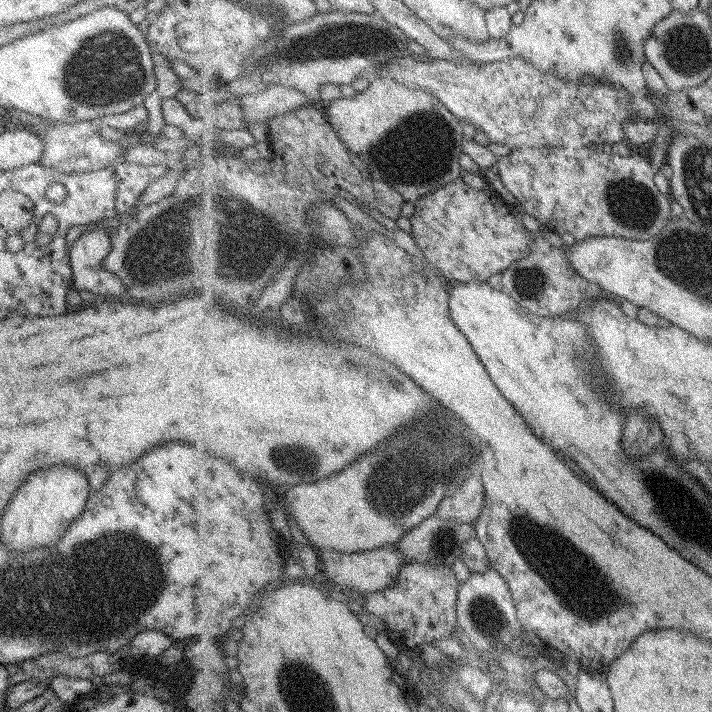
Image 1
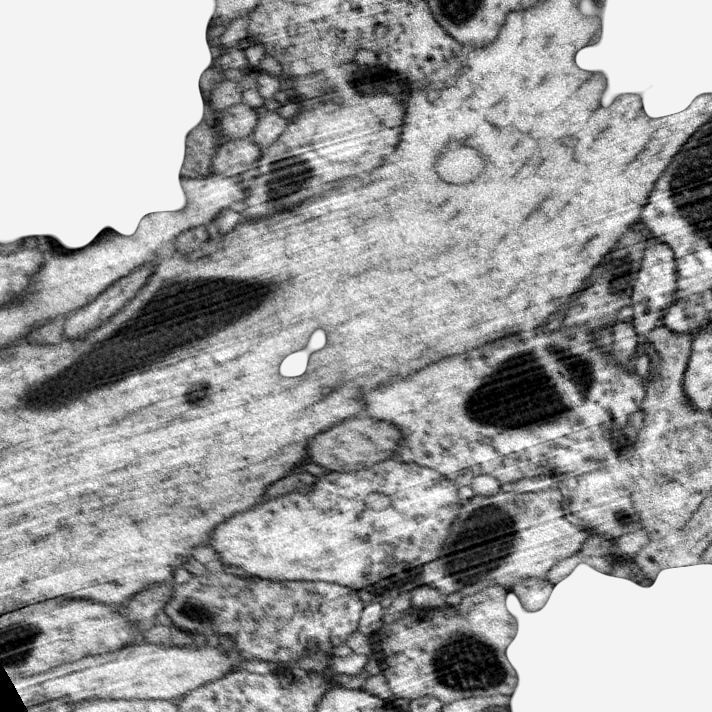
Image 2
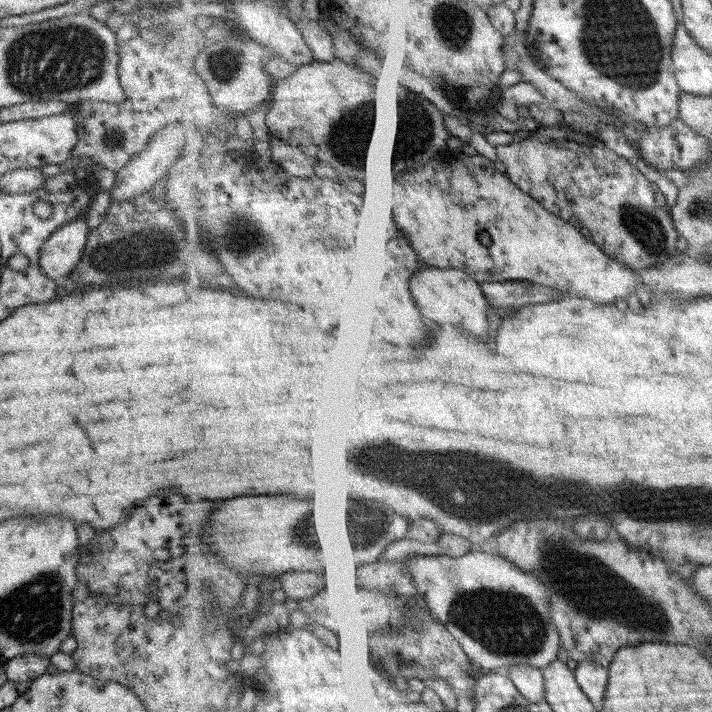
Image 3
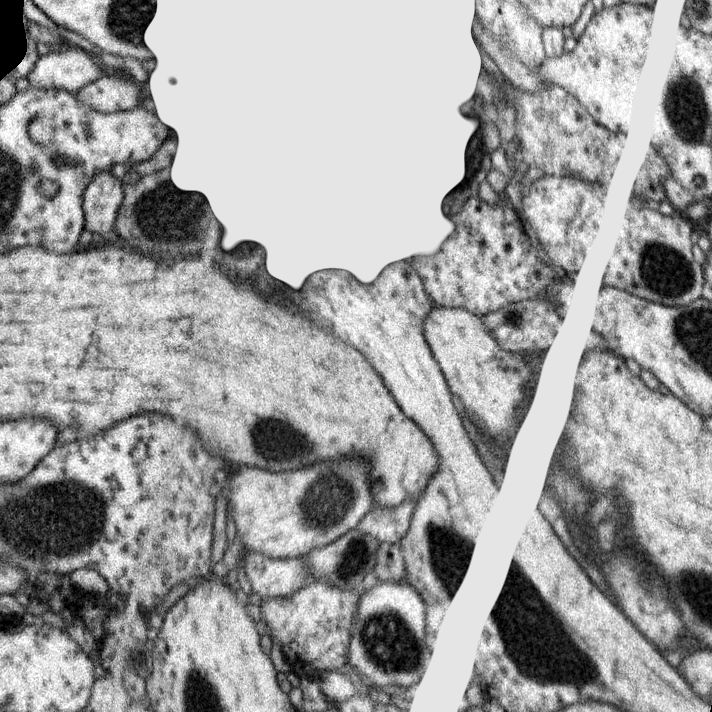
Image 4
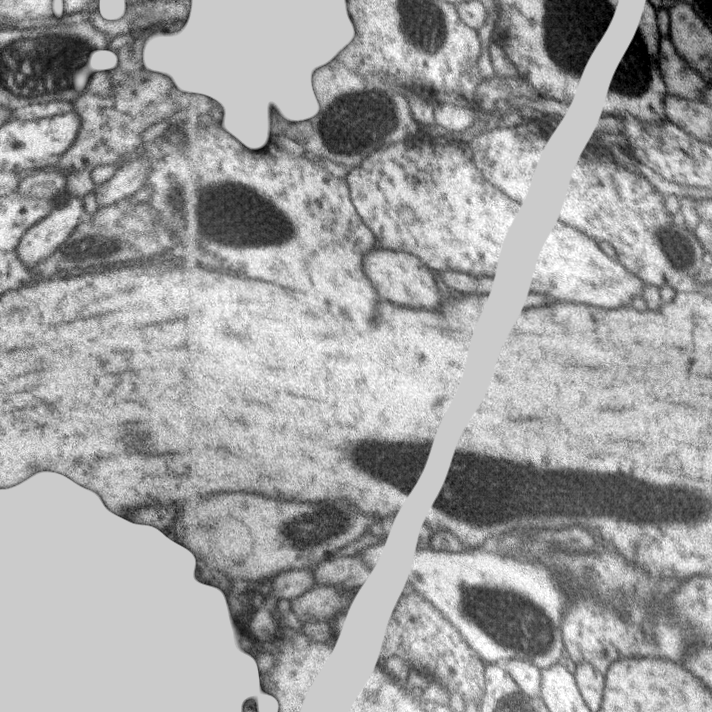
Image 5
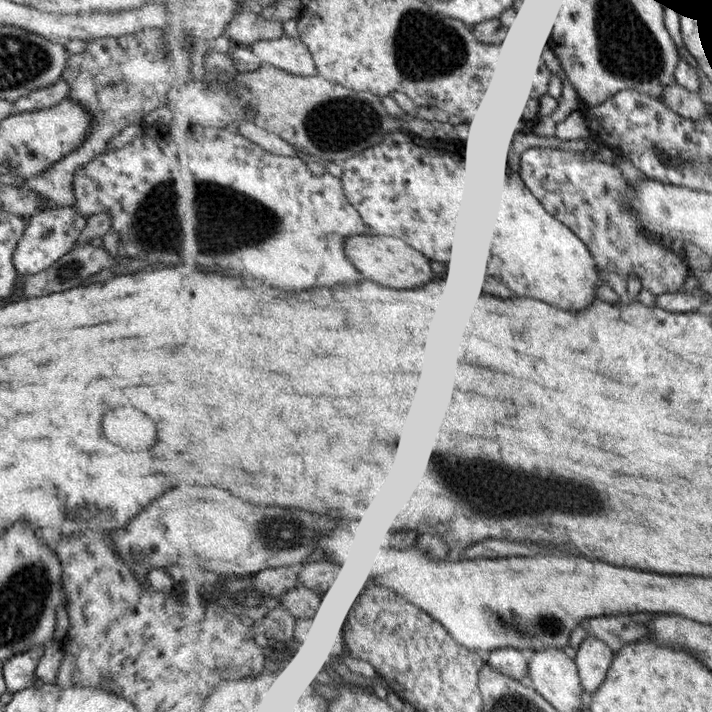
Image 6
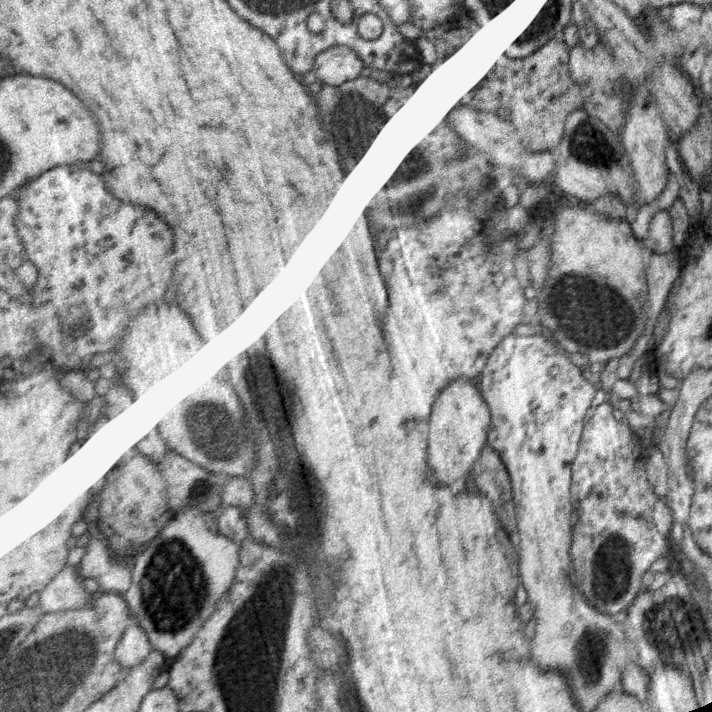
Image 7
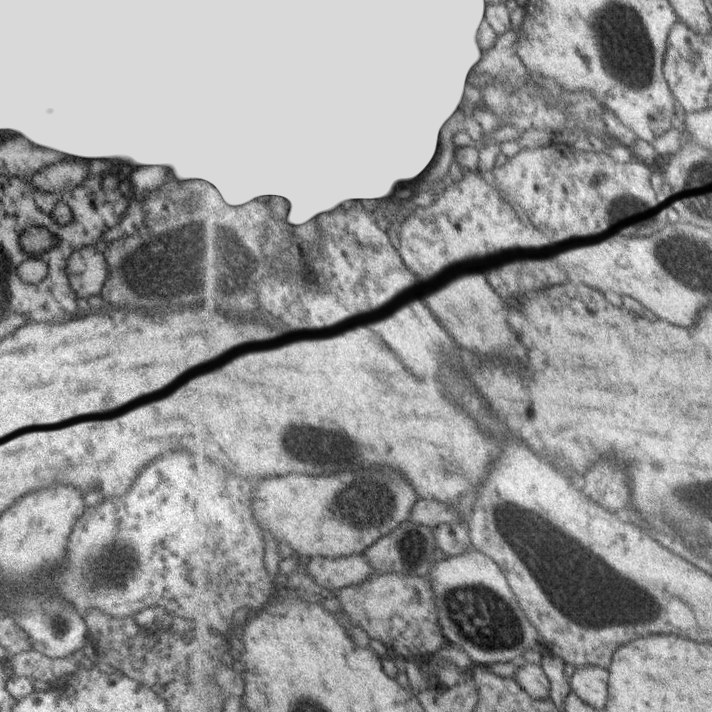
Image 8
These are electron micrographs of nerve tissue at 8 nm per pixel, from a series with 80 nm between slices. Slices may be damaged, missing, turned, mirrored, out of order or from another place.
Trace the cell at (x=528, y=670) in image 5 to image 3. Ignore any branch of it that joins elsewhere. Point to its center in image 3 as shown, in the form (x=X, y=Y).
(x=530, y=681)

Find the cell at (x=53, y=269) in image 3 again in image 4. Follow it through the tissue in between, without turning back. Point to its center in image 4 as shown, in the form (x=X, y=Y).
(x=102, y=198)

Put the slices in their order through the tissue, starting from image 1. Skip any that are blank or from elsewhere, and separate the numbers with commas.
1, 4, 8, 7, 3, 5, 2, 6

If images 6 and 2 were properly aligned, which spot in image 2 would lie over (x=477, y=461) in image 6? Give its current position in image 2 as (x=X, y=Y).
(x=202, y=329)

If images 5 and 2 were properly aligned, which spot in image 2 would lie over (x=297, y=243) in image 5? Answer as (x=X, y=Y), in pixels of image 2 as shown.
(x=455, y=404)

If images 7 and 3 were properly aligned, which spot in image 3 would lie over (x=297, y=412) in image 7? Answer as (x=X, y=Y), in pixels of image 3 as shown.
(x=385, y=445)

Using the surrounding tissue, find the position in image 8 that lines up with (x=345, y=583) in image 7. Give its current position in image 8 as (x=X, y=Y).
(x=540, y=460)

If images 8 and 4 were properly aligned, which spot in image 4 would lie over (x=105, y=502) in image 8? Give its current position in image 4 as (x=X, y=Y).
(x=71, y=454)

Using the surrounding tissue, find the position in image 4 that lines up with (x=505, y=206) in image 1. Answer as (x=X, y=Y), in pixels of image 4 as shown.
(x=520, y=240)

